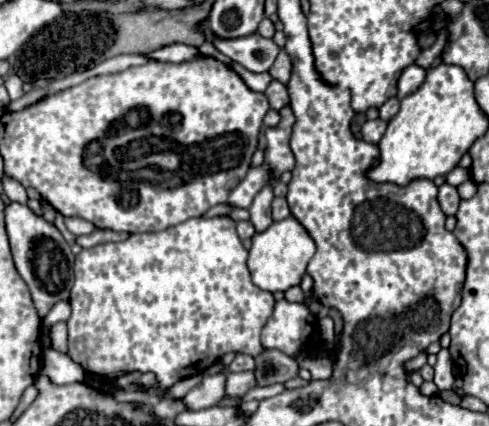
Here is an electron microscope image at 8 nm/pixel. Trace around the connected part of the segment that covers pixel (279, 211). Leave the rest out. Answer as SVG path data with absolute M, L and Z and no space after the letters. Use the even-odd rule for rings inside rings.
M274 198L274 202L272 202L272 218L274 220L284 220L288 216L290 216L290 208L288 208L286 198Z

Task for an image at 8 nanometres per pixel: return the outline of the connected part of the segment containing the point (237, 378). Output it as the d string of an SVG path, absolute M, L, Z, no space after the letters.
M238 372L238 374L228 374L226 376L226 396L228 398L242 398L250 388L256 386L254 372Z

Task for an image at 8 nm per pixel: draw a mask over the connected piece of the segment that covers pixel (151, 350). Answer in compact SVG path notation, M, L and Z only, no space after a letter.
M218 216L218 218L190 218L178 226L166 228L162 232L150 232L150 234L132 234L128 240L124 242L108 242L108 244L100 244L88 250L82 250L76 256L76 264L74 264L74 276L76 282L72 286L72 294L70 294L70 306L72 306L72 316L68 320L68 356L80 364L88 374L92 374L98 380L116 380L116 376L126 376L130 372L152 372L156 374L156 388L160 390L168 390L170 386L174 386L176 382L194 376L194 374L202 374L206 368L210 368L216 360L220 360L220 356L228 354L228 352L236 352L236 354L250 354L256 356L262 352L262 344L260 344L260 330L266 324L268 316L272 314L274 308L274 296L272 292L264 292L260 290L248 272L246 266L248 260L248 250L242 246L240 236L236 234L236 222L226 218L226 216Z

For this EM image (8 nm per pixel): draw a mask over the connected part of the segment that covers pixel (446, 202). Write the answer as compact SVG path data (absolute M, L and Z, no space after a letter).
M442 184L440 192L438 192L438 202L440 202L440 208L446 216L454 216L458 212L458 204L460 204L458 190L450 184Z

